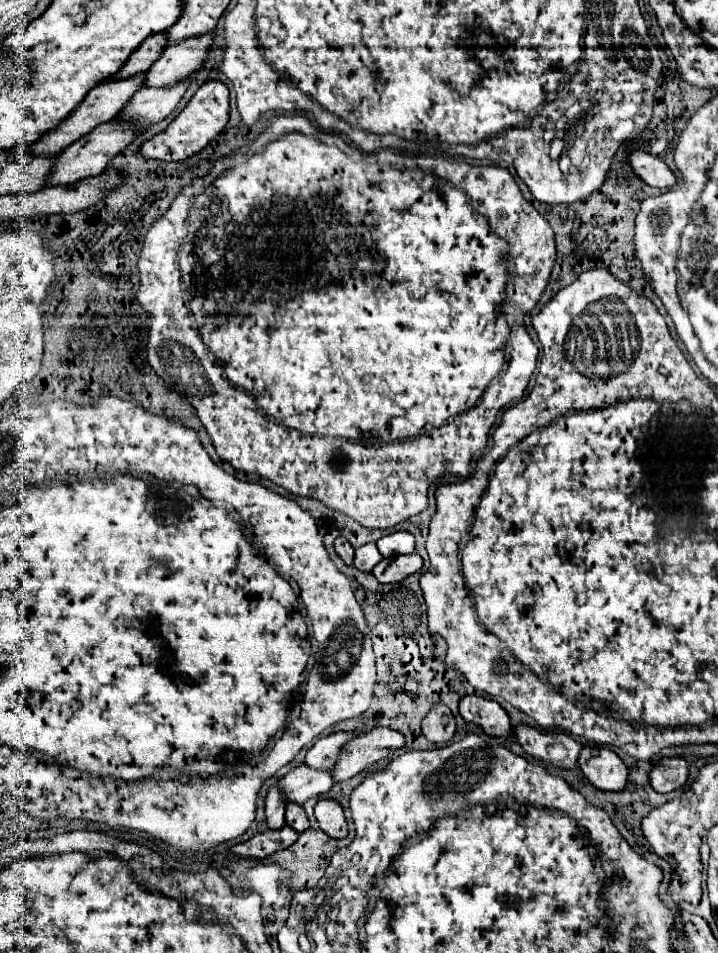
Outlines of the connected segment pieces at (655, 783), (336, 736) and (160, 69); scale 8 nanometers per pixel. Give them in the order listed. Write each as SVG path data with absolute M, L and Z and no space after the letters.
M662 757L650 771L650 785L658 793L680 789L688 779L688 765L682 757Z
M360 731L354 733L332 733L328 737L318 739L312 749L306 753L304 765L312 767L312 769L320 769L320 771L328 771L330 767L334 767L336 759L338 759L338 751L342 747L344 741L352 739L354 735L358 735Z
M214 33L184 39L180 43L170 43L162 53L162 59L158 59L158 63L154 63L154 67L150 67L150 71L146 73L144 87L168 87L170 83L178 83L190 73L202 69L212 43Z

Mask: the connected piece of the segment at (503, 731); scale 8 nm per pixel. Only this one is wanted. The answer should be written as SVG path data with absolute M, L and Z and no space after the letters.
M466 695L460 701L460 715L470 723L480 725L484 733L490 737L512 735L508 713L494 699L486 699L480 695Z

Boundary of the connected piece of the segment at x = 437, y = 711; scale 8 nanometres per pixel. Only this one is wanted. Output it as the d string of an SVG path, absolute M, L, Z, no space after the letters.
M434 705L422 719L422 733L432 743L446 743L456 731L456 721L446 705Z

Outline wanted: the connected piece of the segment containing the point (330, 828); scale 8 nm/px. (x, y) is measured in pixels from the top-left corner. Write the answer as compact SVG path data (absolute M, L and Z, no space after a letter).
M322 799L314 807L314 815L316 815L318 823L320 823L320 829L324 833L328 833L330 837L344 839L348 835L344 809L340 807L340 803L336 803L332 799Z

